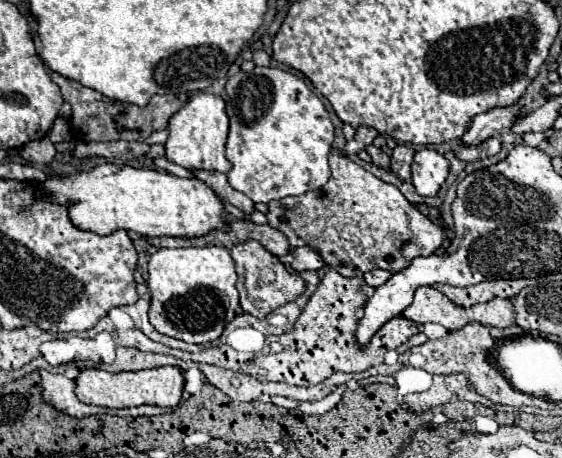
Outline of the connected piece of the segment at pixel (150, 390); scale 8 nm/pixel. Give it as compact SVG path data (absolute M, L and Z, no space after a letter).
M162 366L152 370L124 370L106 372L98 368L84 368L76 378L76 396L86 404L106 406L106 408L128 408L128 406L176 406L184 390L184 372L176 366Z

